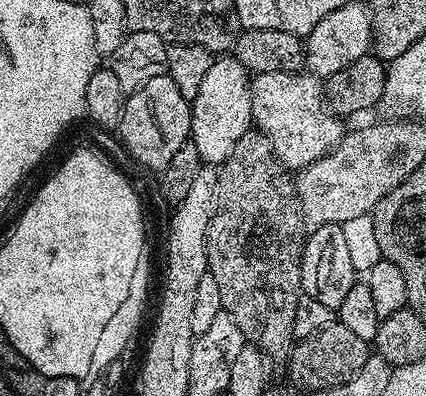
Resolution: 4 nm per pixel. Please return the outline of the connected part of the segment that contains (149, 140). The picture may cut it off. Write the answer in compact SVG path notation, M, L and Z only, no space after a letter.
M170 74L153 76L149 84L130 91L123 103L123 115L117 131L123 137L123 146L147 170L161 172L177 148L188 145L191 137L191 104L181 96Z

